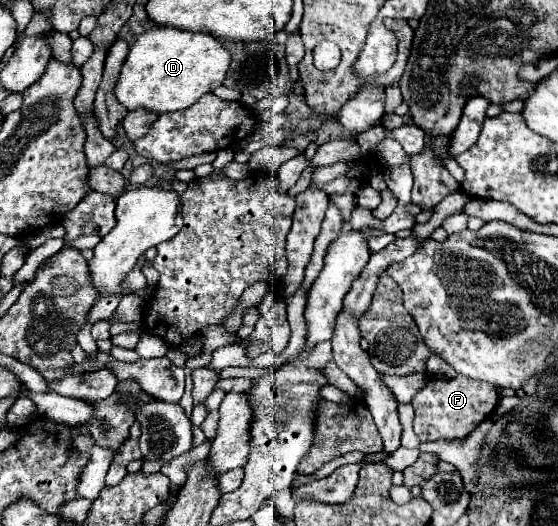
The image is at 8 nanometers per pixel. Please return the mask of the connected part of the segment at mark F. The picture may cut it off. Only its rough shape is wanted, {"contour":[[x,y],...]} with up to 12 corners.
{"contour":[[429,378],[413,396],[421,442],[473,432],[497,406],[493,384]]}

